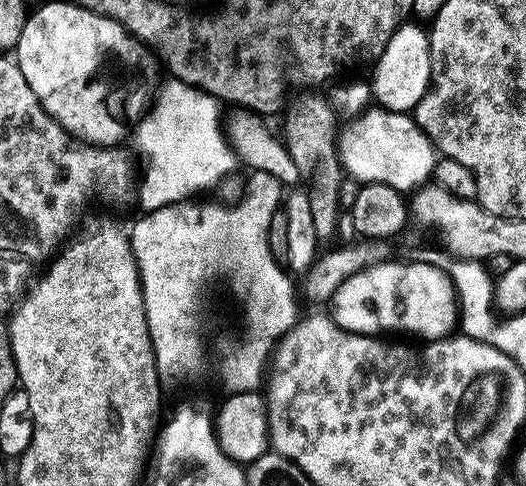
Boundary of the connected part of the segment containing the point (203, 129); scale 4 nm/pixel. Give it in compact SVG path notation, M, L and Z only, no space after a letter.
M170 79L158 103L152 109L150 121L137 124L142 130L138 143L152 159L152 171L144 191L146 201L140 206L146 211L150 202L154 203L154 209L159 209L161 205L189 200L188 191L204 183L215 186L234 164L232 147L220 131L217 98L180 80Z

